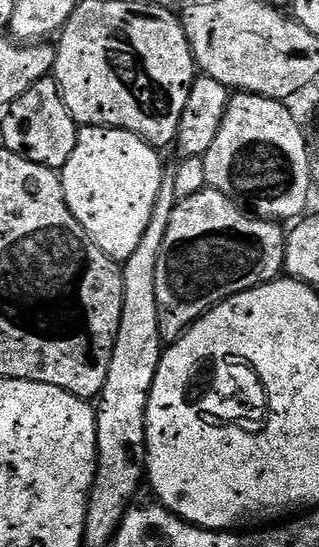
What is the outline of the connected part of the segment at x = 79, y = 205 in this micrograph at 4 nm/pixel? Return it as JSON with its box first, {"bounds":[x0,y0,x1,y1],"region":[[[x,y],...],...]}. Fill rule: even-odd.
{"bounds":[59,126,166,261],"region":[[[84,126],[76,133],[76,145],[74,146],[74,154],[70,154],[70,158],[66,162],[66,166],[59,173],[59,187],[64,187],[64,200],[68,203],[68,208],[72,211],[72,216],[77,225],[82,229],[85,237],[89,236],[93,240],[95,247],[103,252],[105,256],[113,261],[128,260],[136,252],[136,247],[144,240],[144,235],[148,232],[148,227],[152,224],[152,211],[156,208],[156,199],[160,196],[160,187],[165,187],[166,176],[164,180],[164,164],[160,161],[161,153],[153,148],[151,144],[146,143],[138,134],[127,132],[121,128],[101,128],[99,126]]]}

